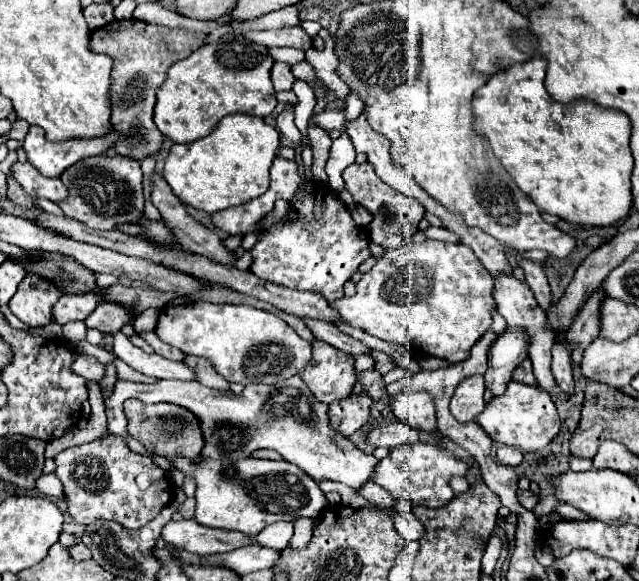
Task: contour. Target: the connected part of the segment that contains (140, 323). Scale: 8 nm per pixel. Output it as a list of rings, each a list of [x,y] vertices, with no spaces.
[[[148,308],[133,321],[133,327],[136,333],[151,331],[155,328],[159,309]]]

